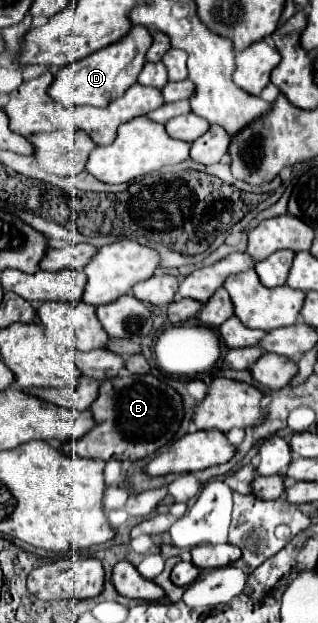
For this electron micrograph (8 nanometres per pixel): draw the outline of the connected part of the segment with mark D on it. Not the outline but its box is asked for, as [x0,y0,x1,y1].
[50,25,152,107]

